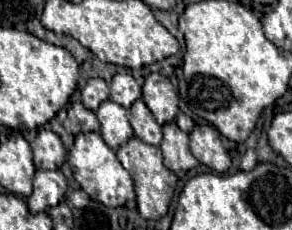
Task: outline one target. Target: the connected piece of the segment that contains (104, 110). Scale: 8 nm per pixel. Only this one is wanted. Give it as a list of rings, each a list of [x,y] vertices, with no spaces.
[[[105,100],[95,112],[95,116],[101,122],[101,136],[109,148],[117,150],[119,146],[127,144],[129,138],[133,138],[133,128],[129,124],[129,110],[125,110],[123,106]]]

